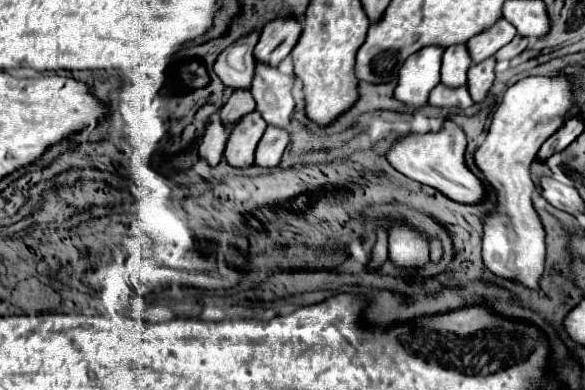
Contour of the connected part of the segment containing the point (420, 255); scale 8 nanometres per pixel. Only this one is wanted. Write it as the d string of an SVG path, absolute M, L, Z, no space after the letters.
M393 224L389 232L389 258L395 266L423 266L429 260L429 242L415 230Z

